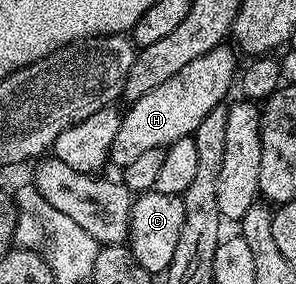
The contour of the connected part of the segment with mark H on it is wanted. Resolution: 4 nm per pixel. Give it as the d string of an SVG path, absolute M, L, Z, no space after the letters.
M221 45L210 49L210 53L202 53L202 57L194 57L194 61L190 61L190 65L182 65L182 69L178 69L170 81L162 81L162 85L150 89L146 97L131 104L127 108L129 111L123 112L118 133L114 133L114 145L110 145L108 157L111 166L122 169L143 151L159 147L167 149L182 137L195 136L202 117L206 117L210 109L221 106L228 90L234 87L238 67L236 69L237 52L233 51L228 45Z

